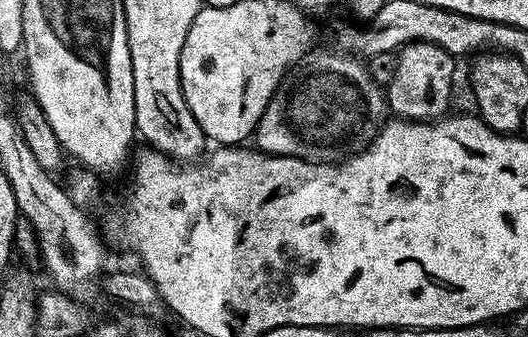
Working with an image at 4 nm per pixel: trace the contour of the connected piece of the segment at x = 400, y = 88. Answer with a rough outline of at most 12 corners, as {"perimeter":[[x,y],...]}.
{"perimeter":[[440,46],[398,48],[384,95],[403,120],[447,115],[455,57]]}

